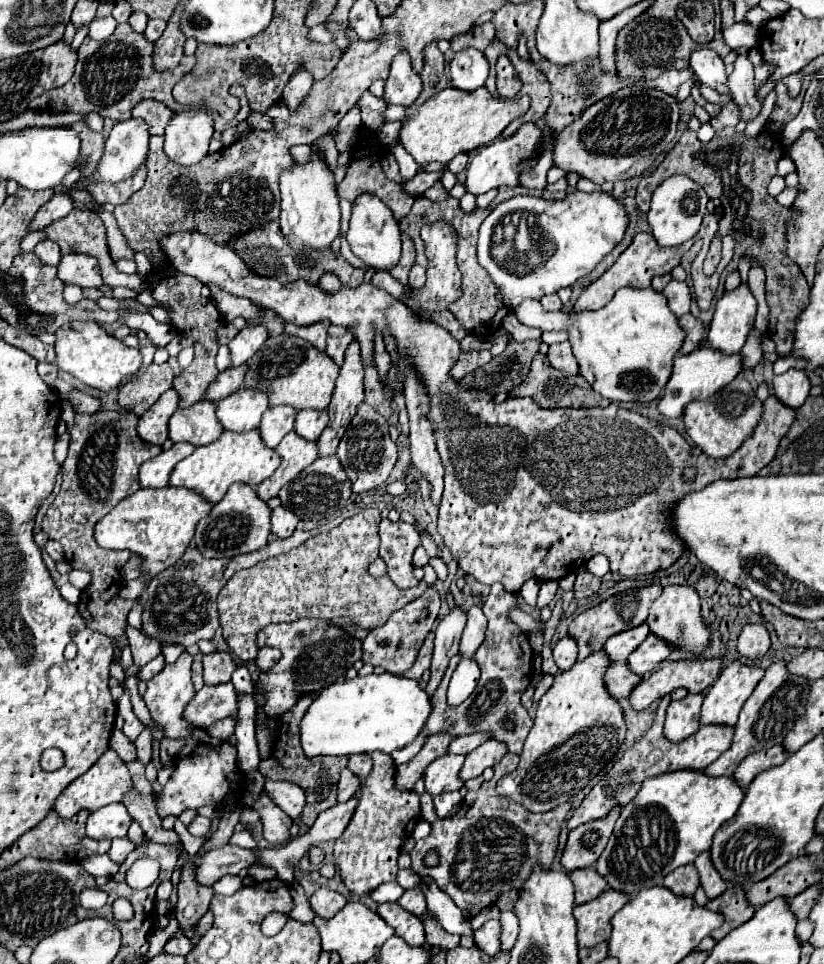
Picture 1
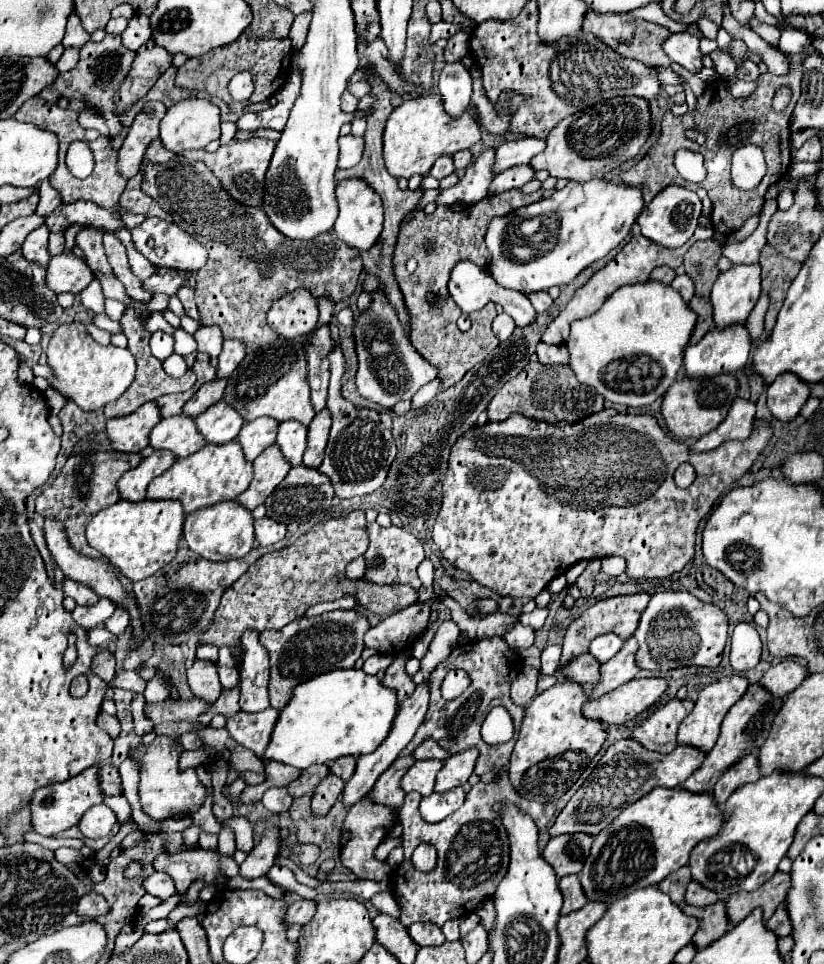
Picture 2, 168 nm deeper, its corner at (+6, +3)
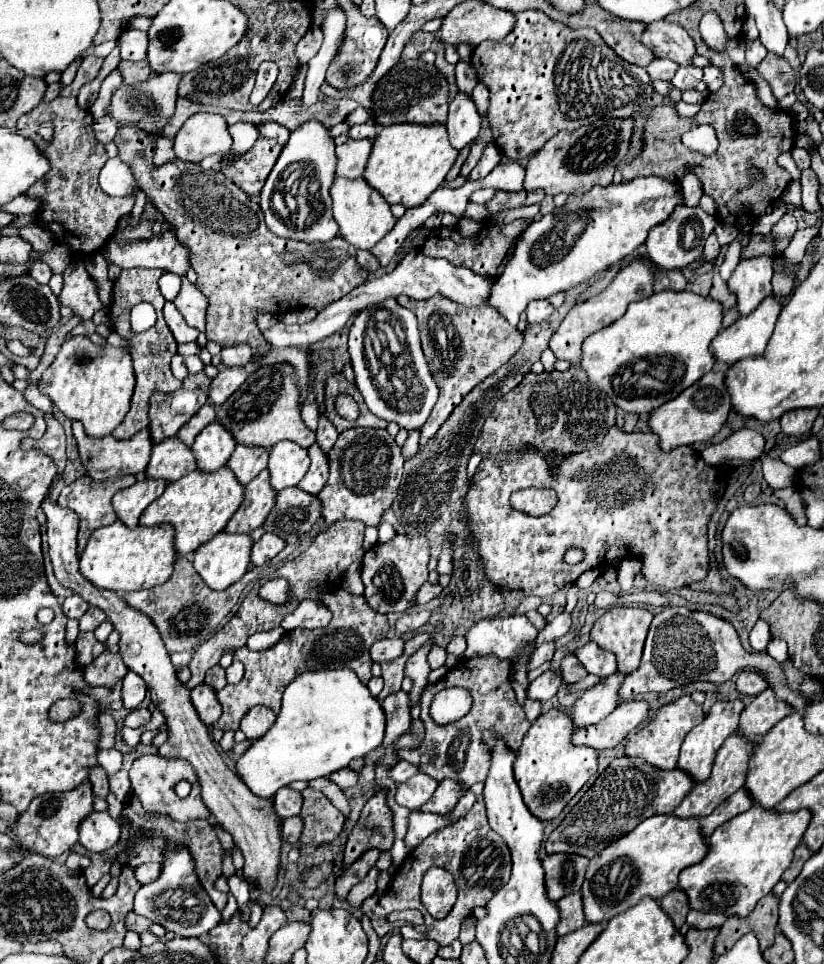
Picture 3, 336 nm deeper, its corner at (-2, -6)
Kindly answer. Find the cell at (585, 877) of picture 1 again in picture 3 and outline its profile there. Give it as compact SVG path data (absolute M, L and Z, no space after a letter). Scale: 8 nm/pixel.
M580 892L564 896L560 902L556 902L556 906L560 910L560 922L556 926L558 936L566 936L566 934L570 934L586 924L584 912L582 912L582 894Z

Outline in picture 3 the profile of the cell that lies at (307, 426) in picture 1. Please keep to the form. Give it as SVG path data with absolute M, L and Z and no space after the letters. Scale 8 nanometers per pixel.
M278 442L268 454L268 472L272 490L280 492L288 486L296 486L308 472L310 458L308 450L296 446L294 442Z

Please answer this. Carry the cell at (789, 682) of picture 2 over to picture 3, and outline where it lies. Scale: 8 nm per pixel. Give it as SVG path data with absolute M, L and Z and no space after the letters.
M768 688L760 696L756 696L740 714L740 726L738 732L754 742L762 738L776 722L786 718L790 714L790 706L784 702L778 702L774 698L774 692Z

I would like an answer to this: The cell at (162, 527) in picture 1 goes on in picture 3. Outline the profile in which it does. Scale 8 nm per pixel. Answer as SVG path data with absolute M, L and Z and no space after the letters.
M114 522L96 530L82 556L80 556L80 574L94 586L112 592L132 592L132 590L150 590L158 584L164 584L176 562L174 550L174 532L172 526L154 526L154 528L128 528L122 522Z

